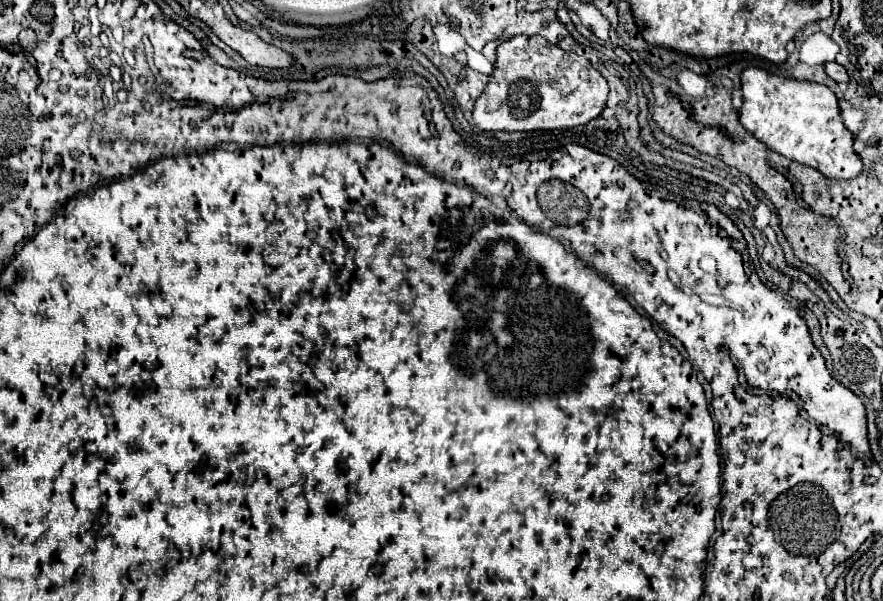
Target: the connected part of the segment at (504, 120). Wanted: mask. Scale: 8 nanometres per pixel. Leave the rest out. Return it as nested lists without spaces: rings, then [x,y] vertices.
[[[516,35],[498,51],[494,73],[474,105],[474,123],[484,131],[536,131],[584,125],[606,107],[608,81],[588,59],[566,53],[544,37]]]

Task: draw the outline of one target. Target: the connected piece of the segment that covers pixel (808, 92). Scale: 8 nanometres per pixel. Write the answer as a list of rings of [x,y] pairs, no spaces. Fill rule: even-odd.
[[[746,67],[740,73],[744,103],[740,123],[766,143],[772,151],[798,163],[818,169],[826,177],[852,179],[862,171],[862,161],[854,153],[854,135],[846,129],[834,91],[822,83],[786,79],[760,67]]]

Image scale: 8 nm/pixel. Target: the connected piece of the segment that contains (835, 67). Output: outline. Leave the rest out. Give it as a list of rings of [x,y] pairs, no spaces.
[[[834,61],[828,63],[826,65],[826,73],[828,73],[828,77],[832,77],[838,83],[848,83],[848,73],[840,63],[834,63]]]

